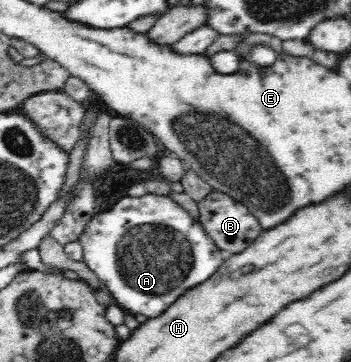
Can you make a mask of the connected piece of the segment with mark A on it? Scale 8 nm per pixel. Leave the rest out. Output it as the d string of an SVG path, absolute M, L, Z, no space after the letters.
M153 193L122 198L108 212L95 215L86 223L78 241L83 250L83 261L104 283L114 302L129 314L144 314L148 319L160 316L187 290L206 282L226 259L226 254L215 245L203 224L186 208L169 196Z

